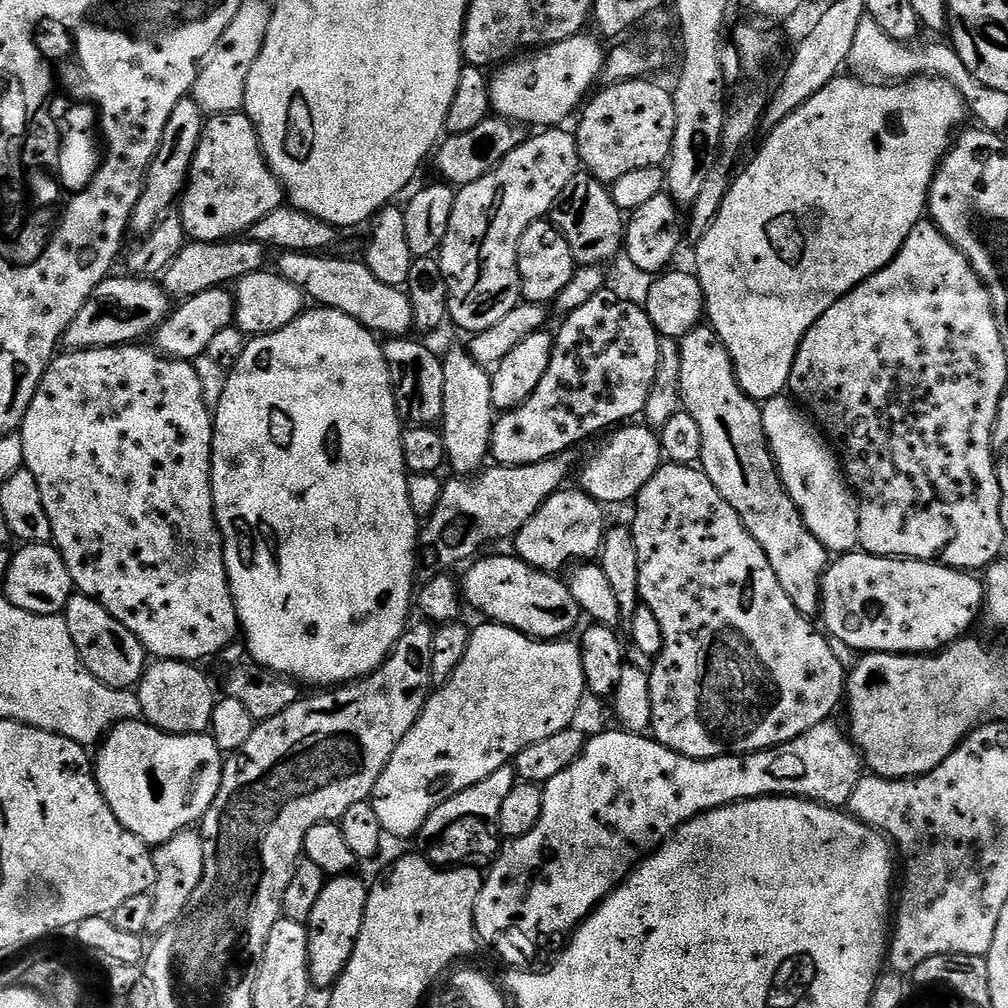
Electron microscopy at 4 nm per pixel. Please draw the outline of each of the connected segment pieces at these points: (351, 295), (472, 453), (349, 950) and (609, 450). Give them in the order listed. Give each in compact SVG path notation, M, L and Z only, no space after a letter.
M281 251L279 274L286 278L286 282L298 286L298 290L302 290L313 305L338 310L354 318L363 328L369 328L373 334L384 338L404 338L411 333L408 331L413 331L412 307L407 291L386 286L386 282L378 282L363 259L339 260L330 255Z
M452 348L443 353L444 365L444 419L442 421L442 435L444 438L444 454L447 463L452 464L453 473L475 474L485 467L490 456L492 446L492 426L494 423L494 409L492 406L492 372L483 368L478 362L472 360L471 351Z
M356 874L333 876L325 881L320 888L320 893L315 893L306 927L308 929L308 983L313 989L328 990L339 980L354 954L354 946L362 930L368 888L356 877Z
M632 422L609 431L600 442L600 449L585 462L584 469L583 464L579 469L579 487L593 496L601 506L635 501L642 486L646 486L646 482L650 482L650 478L654 478L660 469L662 453L659 435L643 423Z

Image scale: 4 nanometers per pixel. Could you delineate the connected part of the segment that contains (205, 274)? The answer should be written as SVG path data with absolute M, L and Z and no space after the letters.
M229 238L216 242L192 240L185 243L179 254L168 263L168 269L162 274L162 287L173 301L183 302L194 294L202 294L202 290L232 286L250 274L265 271L269 267L268 256L270 250L267 246L251 238Z

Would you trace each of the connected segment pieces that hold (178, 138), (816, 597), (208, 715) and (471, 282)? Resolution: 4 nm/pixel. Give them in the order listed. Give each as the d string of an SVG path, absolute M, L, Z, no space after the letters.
M191 95L184 96L182 102L174 106L169 120L166 121L166 130L162 130L162 142L150 162L148 173L144 176L140 201L138 206L134 206L130 228L133 233L137 232L137 237L147 236L173 211L174 205L181 199L184 185L188 183L188 171L198 150L198 142L202 138L205 119L205 112L196 105Z
M710 326L696 328L690 334L686 334L679 340L680 346L680 399L683 411L689 412L698 422L702 430L702 454L699 467L714 482L718 494L734 506L738 518L746 526L746 530L762 546L782 590L794 602L794 606L803 616L815 617L820 607L820 580L823 572L830 563L830 553L827 548L810 534L810 530L804 522L804 517L796 509L796 503L790 498L790 494L784 489L780 480L780 473L776 470L776 462L772 459L772 451L768 449L768 439L764 433L762 422L762 408L757 401L750 399L742 390L742 386L736 381L736 367L732 365L732 359L718 334Z
M156 660L144 669L135 689L140 701L139 715L161 732L200 734L212 721L212 684L199 672L197 665L183 660Z
M557 126L537 131L536 136L529 135L490 174L478 178L478 182L463 185L456 193L454 214L450 214L450 226L446 226L446 238L442 242L438 259L442 274L448 287L448 315L451 323L456 323L467 334L490 330L497 322L502 322L510 310L521 303L520 275L518 274L518 242L522 234L535 220L543 220L551 213L558 194L566 190L570 178L581 171L582 165L575 135L571 131L563 132Z

